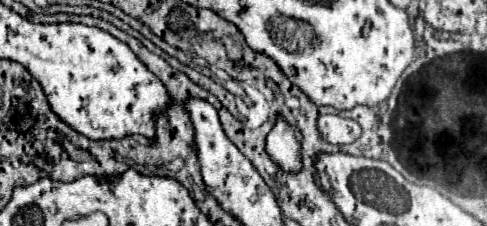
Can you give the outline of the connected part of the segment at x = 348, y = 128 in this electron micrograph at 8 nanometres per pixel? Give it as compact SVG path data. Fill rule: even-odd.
M334 114L320 116L318 128L326 142L338 144L338 146L350 144L362 134L362 128L358 122L354 122L352 118L342 118L342 116L334 116Z

